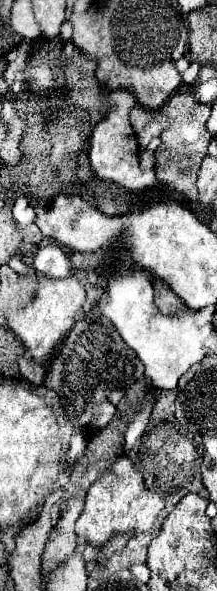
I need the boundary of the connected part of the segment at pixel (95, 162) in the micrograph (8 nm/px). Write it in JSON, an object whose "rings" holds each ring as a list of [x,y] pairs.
{"rings":[[[116,89],[110,93],[110,103],[112,109],[108,111],[108,115],[96,125],[94,133],[92,133],[92,141],[90,141],[90,165],[92,171],[98,175],[98,179],[102,181],[110,181],[116,183],[128,191],[140,191],[146,189],[154,183],[154,173],[152,171],[142,171],[140,163],[138,163],[138,139],[136,133],[128,121],[128,115],[132,111],[132,107],[136,105],[134,95],[128,89]]]}

